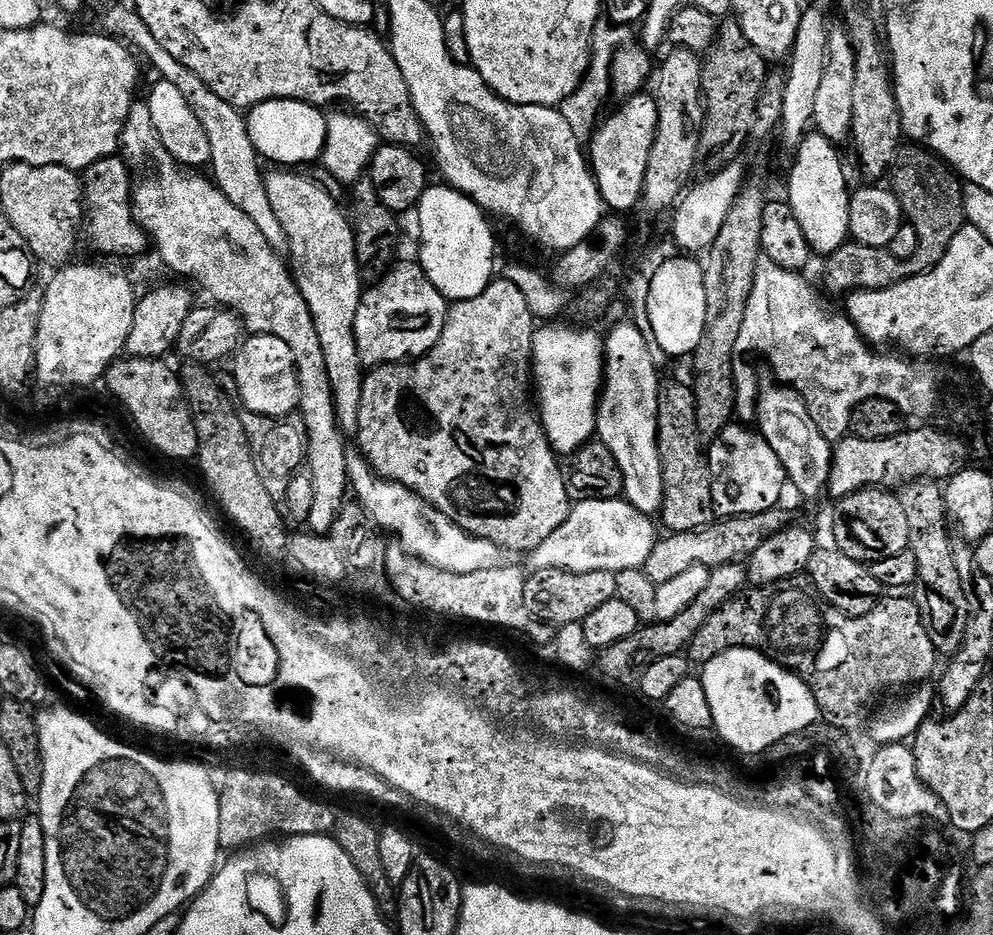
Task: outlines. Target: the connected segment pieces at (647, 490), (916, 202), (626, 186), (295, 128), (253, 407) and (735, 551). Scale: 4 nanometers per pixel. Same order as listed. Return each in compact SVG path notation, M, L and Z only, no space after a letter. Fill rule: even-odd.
M632 322L618 325L606 336L604 355L604 379L596 406L596 436L599 443L605 444L610 454L614 454L614 462L618 462L618 470L622 470L623 499L642 513L659 513L664 501L662 462L656 441L662 376L654 366L656 356L649 337Z
M915 142L901 146L892 163L890 187L899 198L905 221L915 226L919 240L918 250L914 250L910 258L899 260L887 248L867 248L855 242L846 243L823 261L824 284L830 291L851 294L882 290L910 276L929 272L938 266L938 262L942 262L946 250L950 250L954 234L964 228L964 184L935 152L930 152Z
M655 95L629 96L617 112L599 122L590 145L590 167L605 205L613 213L624 214L641 203L644 194L646 166L658 130L658 106ZM592 151L592 154L591 154ZM613 208L613 210L612 210Z
M271 100L262 102L247 113L250 138L256 151L265 161L273 160L276 166L300 166L319 161L326 142L325 113L315 104L303 104L301 100ZM311 160L316 160L312 161Z
M249 335L235 353L236 388L240 391L239 403L249 412L263 416L288 418L299 409L300 383L296 377L294 354L282 338Z
M784 506L766 510L753 516L729 516L717 519L709 528L697 532L674 532L657 539L650 558L646 558L642 571L650 582L657 586L666 582L674 582L678 574L686 574L691 568L707 568L709 570L727 564L739 564L747 561L748 557L766 542L766 538L774 538L784 528L789 527L788 512Z

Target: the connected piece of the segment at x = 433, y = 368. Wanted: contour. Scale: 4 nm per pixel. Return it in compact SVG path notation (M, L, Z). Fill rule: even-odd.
M503 278L493 279L486 286L482 294L476 298L458 301L448 309L448 321L438 338L438 342L425 356L407 364L384 364L380 368L373 368L364 377L362 390L362 406L358 410L358 430L355 439L360 440L359 451L368 465L372 467L377 476L384 480L392 480L396 484L406 486L410 491L416 492L426 502L430 502L446 518L453 520L459 528L466 530L480 540L489 540L499 548L512 552L531 554L562 522L566 522L570 511L568 499L568 482L562 471L562 464L558 461L557 453L552 450L552 443L544 433L544 425L540 423L534 404L528 401L530 396L530 381L532 374L532 334L534 331L534 317L530 306L526 306L526 297L522 295L514 282Z

